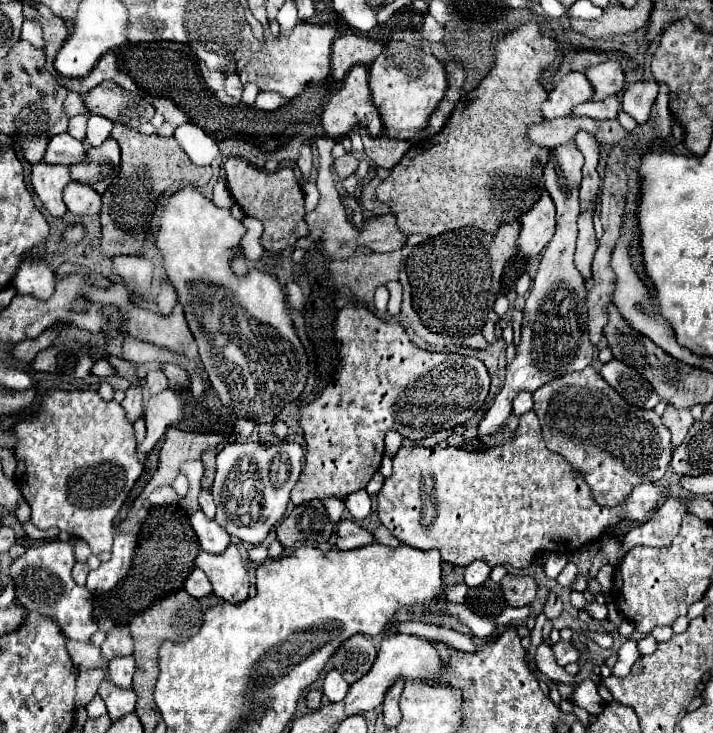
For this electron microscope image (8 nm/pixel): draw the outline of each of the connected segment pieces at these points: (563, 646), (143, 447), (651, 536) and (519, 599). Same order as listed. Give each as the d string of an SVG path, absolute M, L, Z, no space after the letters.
M559 641L559 643L555 643L553 645L553 653L555 653L555 659L557 659L557 663L561 667L579 659L579 651L573 647L571 641Z
M165 389L157 395L151 395L145 405L147 435L139 445L139 453L147 455L155 447L155 443L165 435L167 427L181 419L183 419L183 399L173 389Z
M667 497L667 501L653 513L649 521L645 521L639 527L633 527L623 537L623 553L627 553L635 545L667 547L679 533L683 515L689 513L687 503L687 497Z
M505 575L501 581L501 591L509 607L523 607L535 601L537 585L529 576Z

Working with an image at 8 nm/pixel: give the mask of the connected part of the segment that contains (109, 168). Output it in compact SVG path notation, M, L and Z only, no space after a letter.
M107 139L103 145L91 147L83 163L71 165L69 171L73 181L85 183L99 195L103 195L107 185L119 173L119 145L115 143L115 139Z

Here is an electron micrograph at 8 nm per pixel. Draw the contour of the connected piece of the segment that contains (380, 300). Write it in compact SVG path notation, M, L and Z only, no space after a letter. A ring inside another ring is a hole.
M385 286L379 287L374 295L374 307L380 312L386 312L389 292Z

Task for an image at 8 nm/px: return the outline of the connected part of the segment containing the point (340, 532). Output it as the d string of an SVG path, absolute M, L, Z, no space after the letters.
M345 519L337 525L337 549L357 549L363 545L371 545L373 541L373 535L351 519Z

